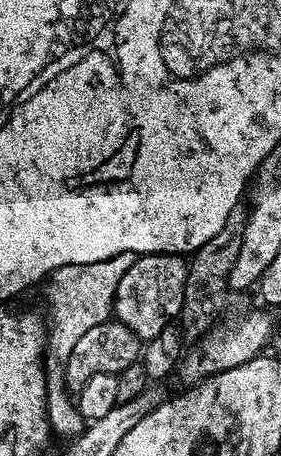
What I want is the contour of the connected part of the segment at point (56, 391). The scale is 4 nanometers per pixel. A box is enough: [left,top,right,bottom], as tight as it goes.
[45,252,137,440]

